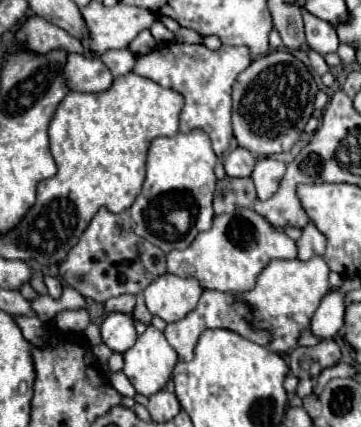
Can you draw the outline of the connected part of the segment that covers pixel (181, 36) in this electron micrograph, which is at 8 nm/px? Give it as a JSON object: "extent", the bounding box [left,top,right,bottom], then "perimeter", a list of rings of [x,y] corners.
{"extent":[177,27,203,43],"perimeter":[[[181,27],[177,31],[177,41],[181,41],[181,43],[203,43],[203,37],[197,31],[193,31],[193,29]]]}

